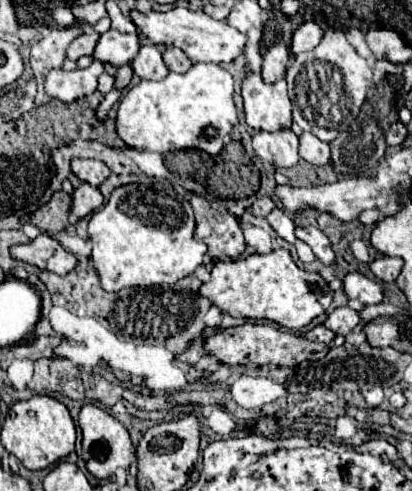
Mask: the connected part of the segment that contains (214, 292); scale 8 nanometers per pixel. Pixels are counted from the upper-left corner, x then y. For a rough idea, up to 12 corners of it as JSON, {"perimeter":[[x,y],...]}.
{"perimeter":[[285,248],[215,262],[199,288],[233,318],[305,328],[333,300]]}

